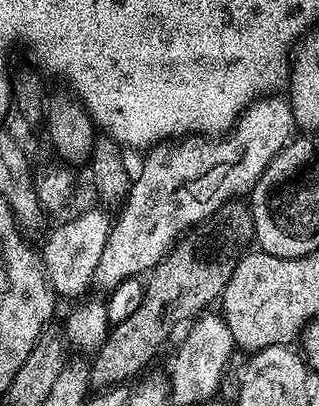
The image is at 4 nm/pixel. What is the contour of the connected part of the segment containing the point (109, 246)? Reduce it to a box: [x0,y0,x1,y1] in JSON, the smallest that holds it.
[93,93,297,293]

